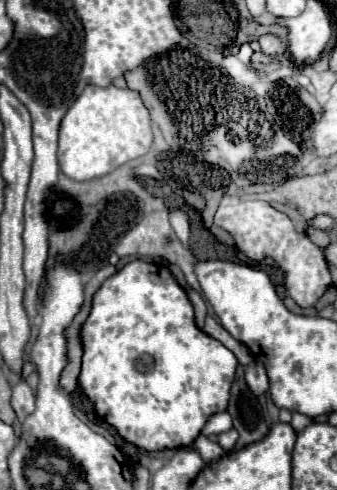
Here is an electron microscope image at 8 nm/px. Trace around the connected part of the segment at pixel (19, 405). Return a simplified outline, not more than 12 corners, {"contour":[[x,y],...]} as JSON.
{"contour":[[25,380],[13,386],[11,406],[21,422],[35,410]]}

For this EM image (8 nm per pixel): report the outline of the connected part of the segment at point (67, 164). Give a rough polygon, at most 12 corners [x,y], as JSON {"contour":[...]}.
{"contour":[[87,86],[61,120],[57,158],[87,182],[145,156],[139,92]]}

